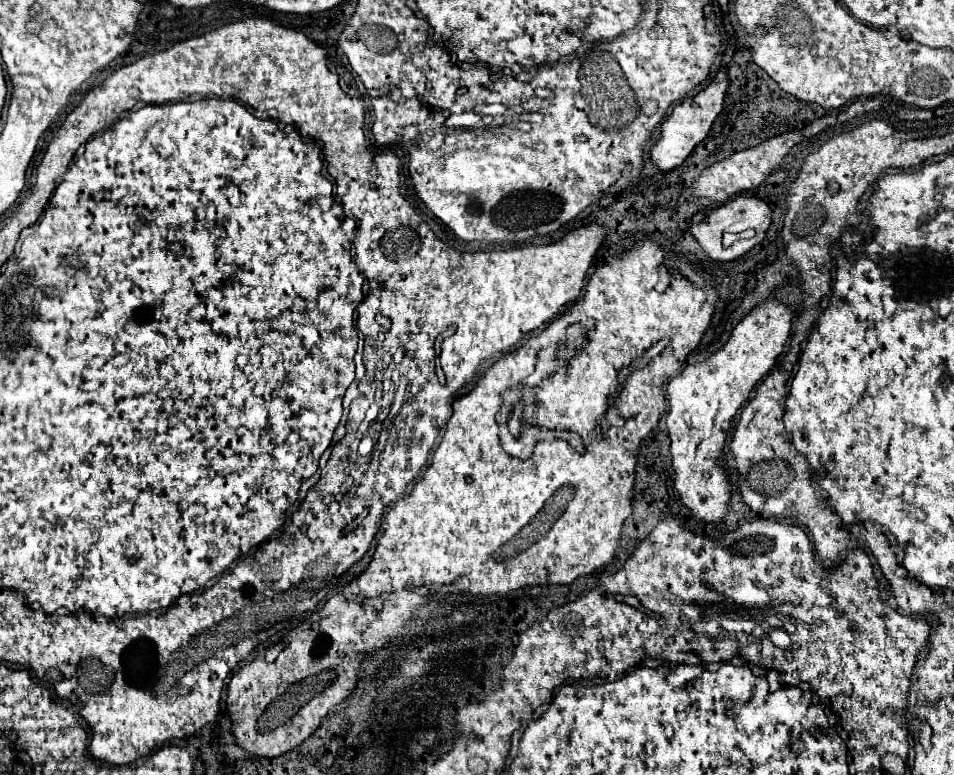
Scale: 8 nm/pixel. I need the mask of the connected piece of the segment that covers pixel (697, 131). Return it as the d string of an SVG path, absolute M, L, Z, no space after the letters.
M718 72L715 79L703 89L699 91L695 97L691 99L685 99L683 103L679 103L673 113L663 121L663 129L661 129L661 139L659 143L651 149L651 157L653 157L653 163L661 169L661 171L671 171L675 167L679 167L687 155L695 149L697 143L701 143L713 121L717 119L717 115L721 113L723 109L723 101L725 101L725 93L729 89L729 79L727 79L727 74L725 72Z

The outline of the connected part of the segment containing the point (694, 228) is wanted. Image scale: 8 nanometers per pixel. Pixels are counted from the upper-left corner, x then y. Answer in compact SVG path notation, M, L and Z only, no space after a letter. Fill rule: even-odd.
M739 195L739 197L733 197L731 201L719 205L719 207L709 207L709 209L703 209L699 213L695 213L693 221L691 221L691 233L695 235L695 239L699 241L699 245L703 247L703 251L715 259L715 261L733 261L737 257L741 257L743 253L747 253L749 249L753 249L755 245L763 243L765 239L765 233L771 225L771 209L769 205L759 199L759 197L749 197L749 195ZM737 229L755 229L755 237L749 239L749 241L737 241L735 245L731 247L723 247L723 233L725 231L735 231Z

